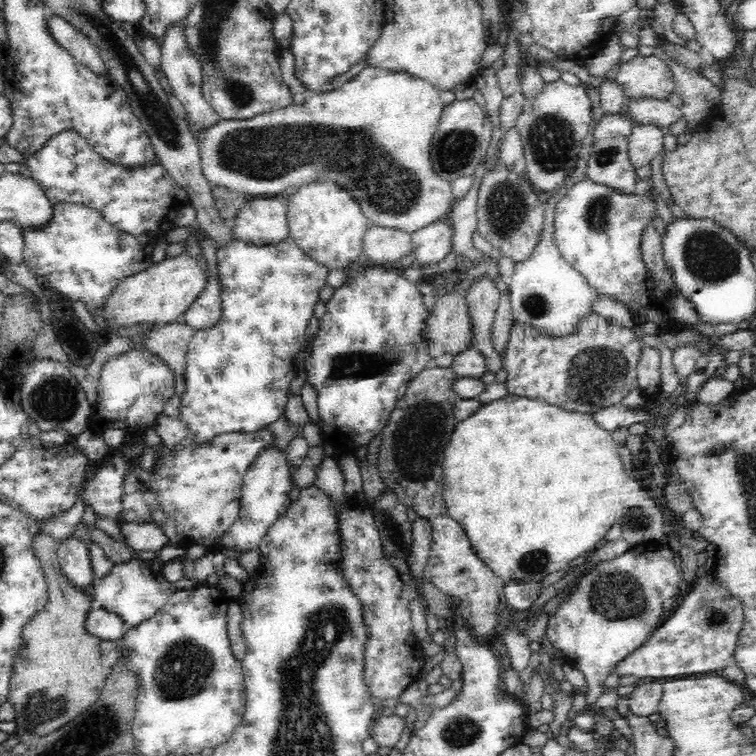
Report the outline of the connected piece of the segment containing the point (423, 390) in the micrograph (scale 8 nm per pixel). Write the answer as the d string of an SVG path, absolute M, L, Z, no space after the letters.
M428 366L420 374L414 376L406 387L406 392L397 400L397 406L390 413L389 422L382 431L382 444L378 452L378 475L384 487L393 491L404 506L412 508L417 518L433 520L442 514L443 509L443 461L444 452L450 443L458 420L454 418L453 408L461 399L454 391L454 382L458 380L457 373L450 367Z

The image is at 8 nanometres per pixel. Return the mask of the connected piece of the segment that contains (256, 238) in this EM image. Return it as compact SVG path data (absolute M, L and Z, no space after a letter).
M284 196L248 198L235 214L232 236L249 245L274 245L289 236Z

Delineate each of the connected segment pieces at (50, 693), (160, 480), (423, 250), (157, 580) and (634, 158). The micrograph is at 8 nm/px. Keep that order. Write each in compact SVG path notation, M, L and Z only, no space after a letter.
M40 530L33 540L33 551L39 558L46 576L47 602L23 625L23 644L14 656L10 690L7 694L7 700L12 703L16 711L14 722L17 725L17 732L37 733L41 737L62 728L94 704L102 693L108 675L108 668L101 660L103 658L99 647L101 640L86 632L85 620L91 609L88 593L74 586L73 582L62 573L56 550L58 550L57 542Z
M264 428L251 433L231 432L218 435L206 447L196 446L188 438L184 438L174 450L164 445L160 458L154 462L152 472L135 469L125 480L122 517L126 517L126 521L130 523L152 523L159 526L169 538L170 546L189 550L194 544L203 544L208 549L216 549L219 546L219 537L239 516L245 473L266 448L272 448L277 442L276 433Z
M448 219L438 220L411 234L412 256L423 266L438 263L452 251L452 225Z
M130 559L115 563L107 576L95 578L93 582L93 595L98 608L117 614L126 624L132 626L152 618L177 591L174 583L162 577L160 564L155 560Z
M638 124L628 138L628 158L634 168L640 168L660 152L664 131L653 124Z

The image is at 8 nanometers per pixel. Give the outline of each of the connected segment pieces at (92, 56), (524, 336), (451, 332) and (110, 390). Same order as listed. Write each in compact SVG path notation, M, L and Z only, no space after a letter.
M50 16L48 21L54 41L58 42L62 48L65 48L66 52L69 52L94 74L106 74L105 61L101 59L99 48L84 33L61 16Z
M594 312L577 324L572 335L564 338L549 338L539 334L532 326L514 322L510 327L505 353L501 356L502 368L507 374L506 390L509 395L532 397L570 412L590 415L602 408L619 404L630 390L636 388L637 366L643 347L632 329L614 324Z
M452 289L450 294L444 293L436 299L435 305L430 310L430 316L425 320L424 335L428 341L442 346L442 352L457 355L472 347L473 334L471 331L472 317L468 312L468 300L465 299L464 291Z
M132 349L118 356L110 357L106 364L102 366L98 390L99 395L94 408L92 408L94 414L91 414L91 422L88 428L98 433L107 428L124 428L132 431L132 427L137 424L152 428L156 418L163 413L163 406L166 404L166 400L172 398L175 394L174 374L173 370L170 370L169 365L156 353L144 349Z

